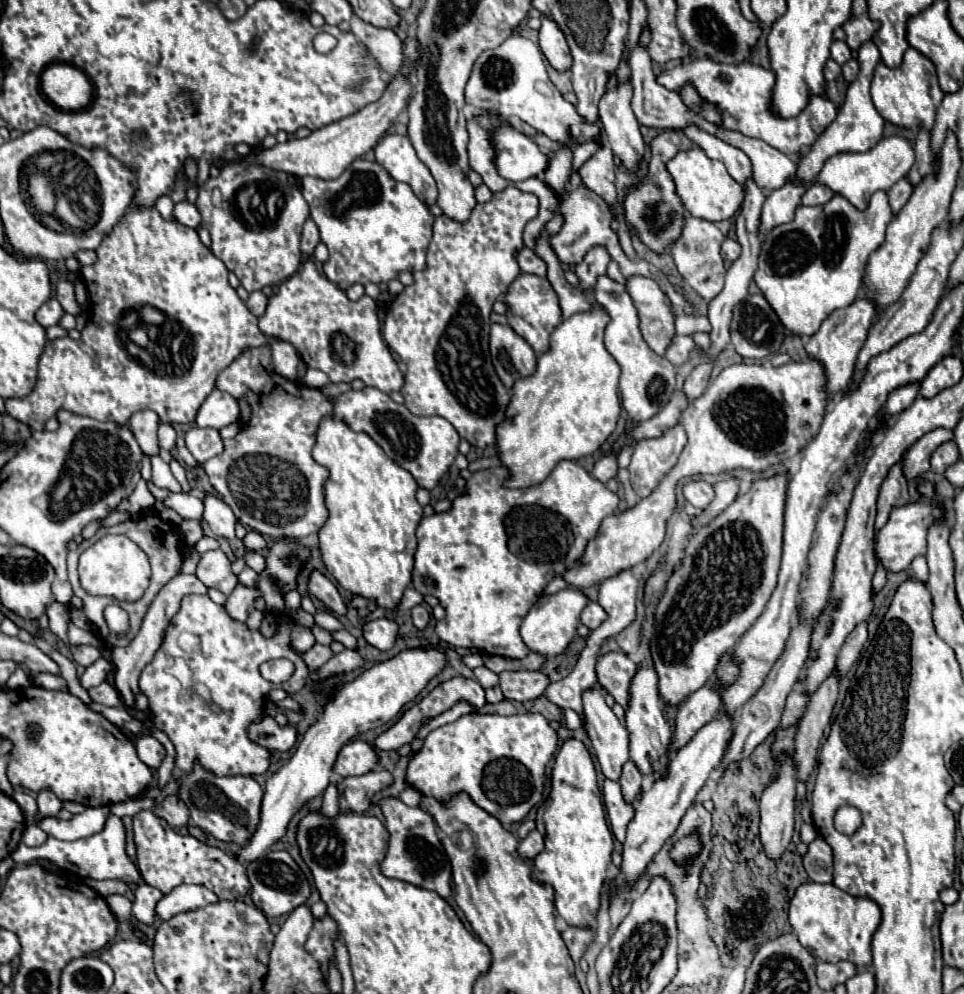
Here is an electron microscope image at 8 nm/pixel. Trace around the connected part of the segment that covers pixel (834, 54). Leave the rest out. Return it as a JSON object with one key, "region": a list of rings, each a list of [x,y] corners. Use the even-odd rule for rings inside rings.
{"region":[[[833,41],[833,45],[831,45],[831,59],[837,61],[839,65],[843,65],[845,61],[849,61],[851,59],[849,45],[845,41]]]}

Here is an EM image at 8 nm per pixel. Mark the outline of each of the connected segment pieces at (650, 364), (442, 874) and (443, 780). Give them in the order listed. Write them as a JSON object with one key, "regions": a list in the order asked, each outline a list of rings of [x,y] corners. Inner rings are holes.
{"regions":[[[[601,275],[595,285],[595,301],[607,311],[611,319],[605,327],[605,349],[613,355],[613,359],[621,367],[621,379],[619,379],[621,403],[629,413],[629,417],[633,417],[635,421],[647,421],[671,399],[675,389],[677,369],[665,357],[655,355],[643,341],[643,335],[639,331],[637,307],[631,295],[627,293],[625,285],[613,281],[607,275]]],[[[393,797],[381,799],[381,809],[385,815],[385,827],[391,833],[389,849],[381,863],[381,873],[423,889],[433,889],[447,899],[451,895],[451,863],[437,837],[433,817],[419,807],[407,807],[401,799]]],[[[469,713],[453,723],[447,723],[431,731],[425,737],[423,747],[409,761],[407,781],[417,791],[423,791],[425,795],[431,795],[441,801],[459,791],[465,791],[481,809],[485,809],[489,815],[497,817],[505,827],[509,827],[513,823],[523,821],[523,817],[531,811],[531,807],[535,807],[541,801],[545,767],[551,761],[555,749],[557,749],[557,733],[539,713],[517,713],[509,717]]]]}

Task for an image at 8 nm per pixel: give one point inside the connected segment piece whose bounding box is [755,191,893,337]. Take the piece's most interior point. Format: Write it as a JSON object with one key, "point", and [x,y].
{"point":[804,273]}

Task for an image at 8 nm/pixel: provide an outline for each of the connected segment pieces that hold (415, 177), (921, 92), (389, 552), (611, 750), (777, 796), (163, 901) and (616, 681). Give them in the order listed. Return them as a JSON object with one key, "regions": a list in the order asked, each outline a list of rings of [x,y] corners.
{"regions":[[[[385,135],[375,147],[375,159],[383,165],[395,181],[409,183],[415,195],[427,205],[435,205],[437,187],[429,169],[419,161],[409,137]]],[[[909,47],[899,67],[891,69],[885,63],[877,65],[875,77],[871,83],[871,95],[877,111],[885,121],[891,121],[899,127],[909,127],[909,129],[931,129],[935,125],[937,107],[945,93],[939,87],[935,63],[931,63],[931,59],[927,59],[923,53]]],[[[335,415],[319,423],[313,459],[329,471],[323,485],[329,517],[319,531],[319,549],[327,571],[343,589],[393,609],[405,587],[411,585],[415,529],[423,517],[423,507],[415,499],[417,481],[389,459],[367,433],[351,431]]],[[[591,687],[583,691],[583,713],[585,729],[593,743],[601,771],[607,779],[619,779],[621,765],[629,759],[627,729],[605,703],[601,689]]],[[[785,759],[779,763],[779,773],[773,783],[767,785],[767,789],[761,795],[761,825],[759,825],[759,837],[761,845],[765,849],[765,855],[773,861],[781,859],[781,855],[787,851],[793,835],[793,813],[795,813],[795,769],[791,767],[791,759]]],[[[179,885],[159,899],[155,911],[161,921],[167,921],[181,911],[193,911],[217,901],[217,895],[203,885]]],[[[605,653],[597,661],[597,679],[623,707],[629,703],[629,683],[637,665],[625,653]]]]}

